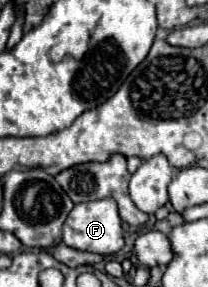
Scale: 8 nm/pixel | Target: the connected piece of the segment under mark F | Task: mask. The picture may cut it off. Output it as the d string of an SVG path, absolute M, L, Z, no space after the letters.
M99 199L99 201L75 205L63 225L63 243L79 251L89 251L99 255L117 253L123 247L123 231L121 231L121 219L115 201Z

